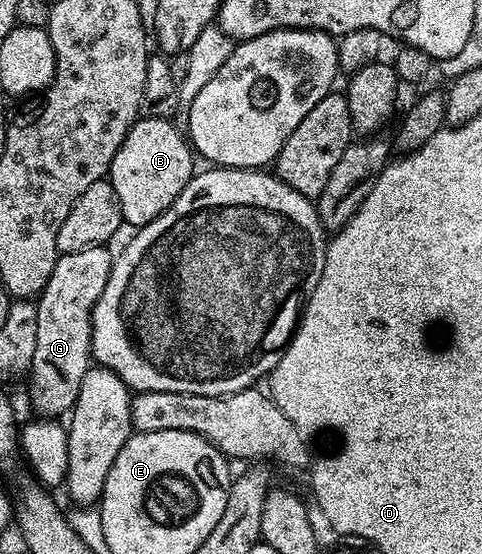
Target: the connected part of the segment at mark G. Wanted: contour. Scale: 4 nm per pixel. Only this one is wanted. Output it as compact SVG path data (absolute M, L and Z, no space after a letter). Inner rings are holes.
M100 246L80 249L80 253L59 254L48 285L37 296L36 351L28 375L34 378L30 403L39 416L62 417L74 410L80 381L84 381L84 373L92 365L90 318L100 293L104 293L104 285L108 285L112 255L106 250Z

